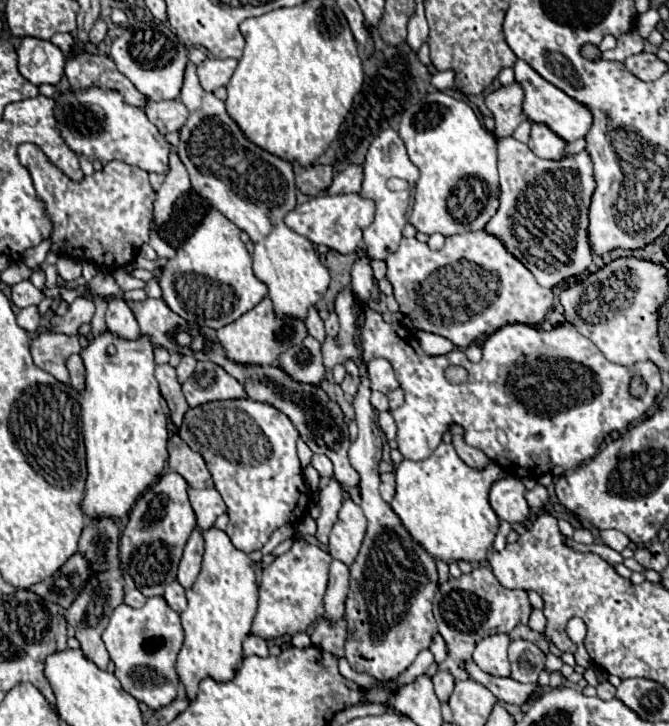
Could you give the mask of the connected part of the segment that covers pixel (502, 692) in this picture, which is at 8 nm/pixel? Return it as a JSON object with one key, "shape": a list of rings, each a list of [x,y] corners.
{"shape":[[[472,660],[466,662],[466,670],[472,676],[472,680],[484,684],[500,702],[508,702],[514,706],[524,706],[540,690],[540,684],[522,684],[512,678],[498,678],[486,674]]]}

